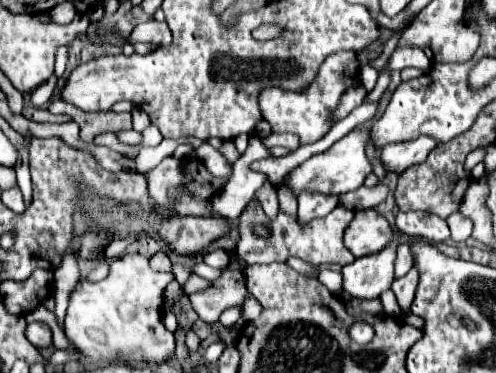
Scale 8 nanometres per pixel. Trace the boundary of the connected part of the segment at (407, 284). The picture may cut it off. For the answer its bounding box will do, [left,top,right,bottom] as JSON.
[391,268,419,312]

